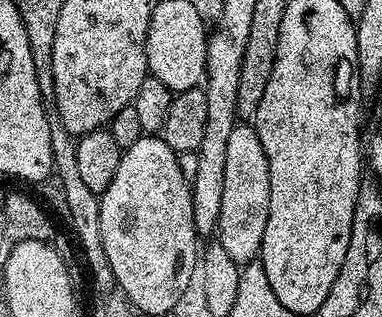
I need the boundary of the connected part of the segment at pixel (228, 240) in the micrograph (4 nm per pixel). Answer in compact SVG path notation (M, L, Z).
M237 124L225 152L224 191L215 236L232 260L246 264L257 255L263 242L269 214L269 168L264 148L254 125Z

